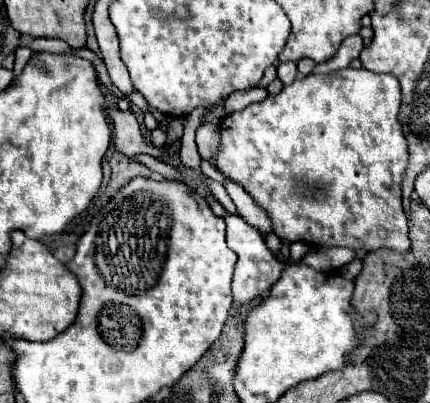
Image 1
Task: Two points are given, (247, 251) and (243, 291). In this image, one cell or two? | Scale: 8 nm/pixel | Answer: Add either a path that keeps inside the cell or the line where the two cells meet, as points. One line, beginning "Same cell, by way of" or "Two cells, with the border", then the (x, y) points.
Same cell, by way of (241, 289)

